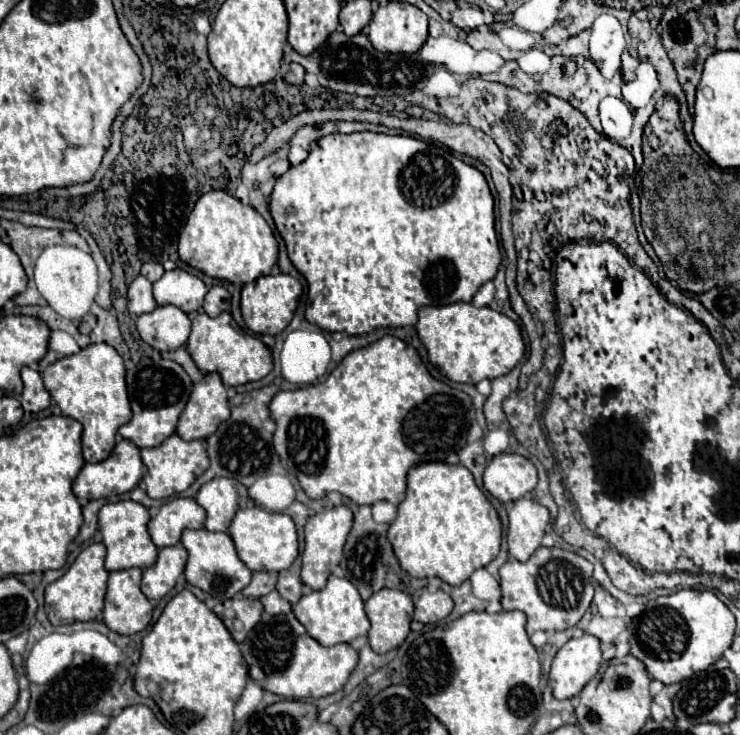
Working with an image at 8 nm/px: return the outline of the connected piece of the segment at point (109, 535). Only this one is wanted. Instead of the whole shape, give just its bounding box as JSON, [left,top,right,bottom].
[98,501,158,571]

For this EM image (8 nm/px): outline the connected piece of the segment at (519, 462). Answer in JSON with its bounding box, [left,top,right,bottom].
[484,453,536,503]

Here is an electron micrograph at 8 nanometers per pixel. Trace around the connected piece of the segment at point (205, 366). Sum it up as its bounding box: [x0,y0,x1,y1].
[186,313,272,387]

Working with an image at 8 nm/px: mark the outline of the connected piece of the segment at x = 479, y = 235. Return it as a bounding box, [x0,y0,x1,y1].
[268,133,502,335]

